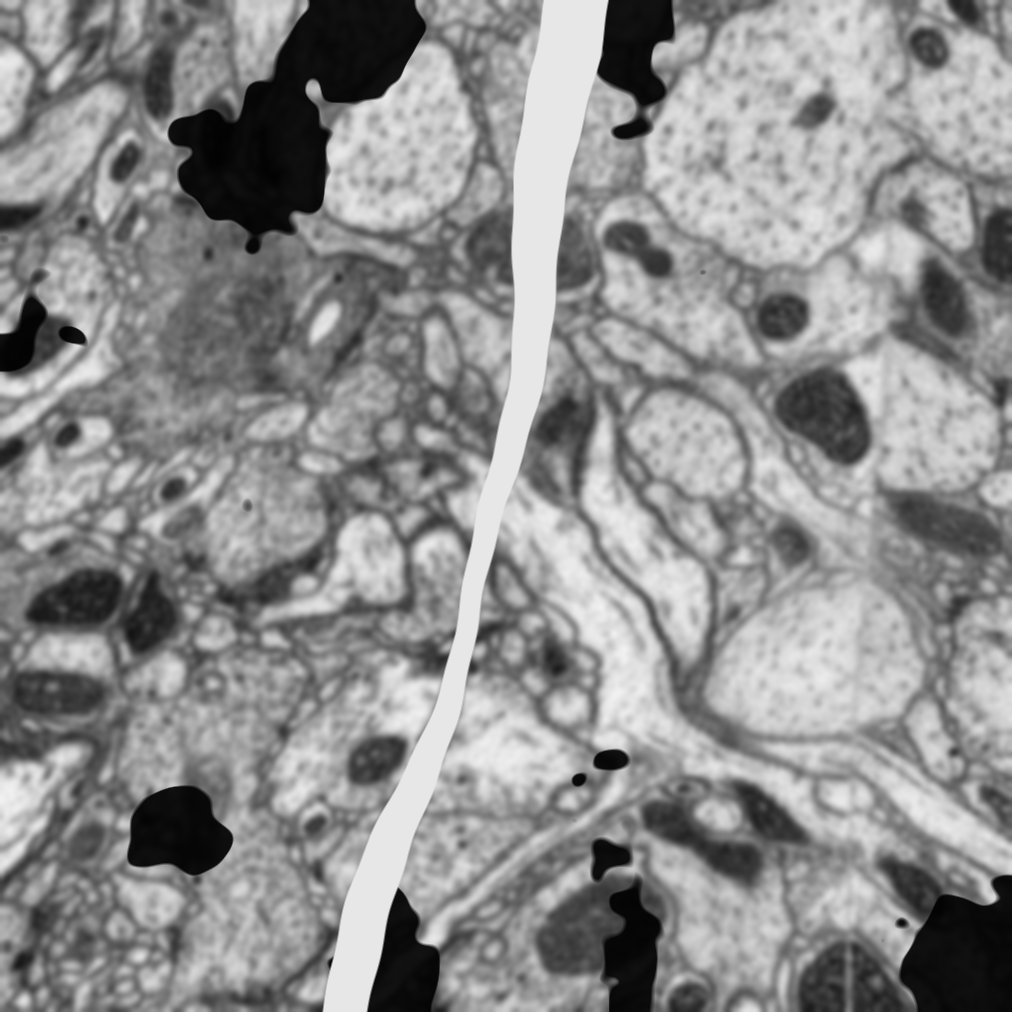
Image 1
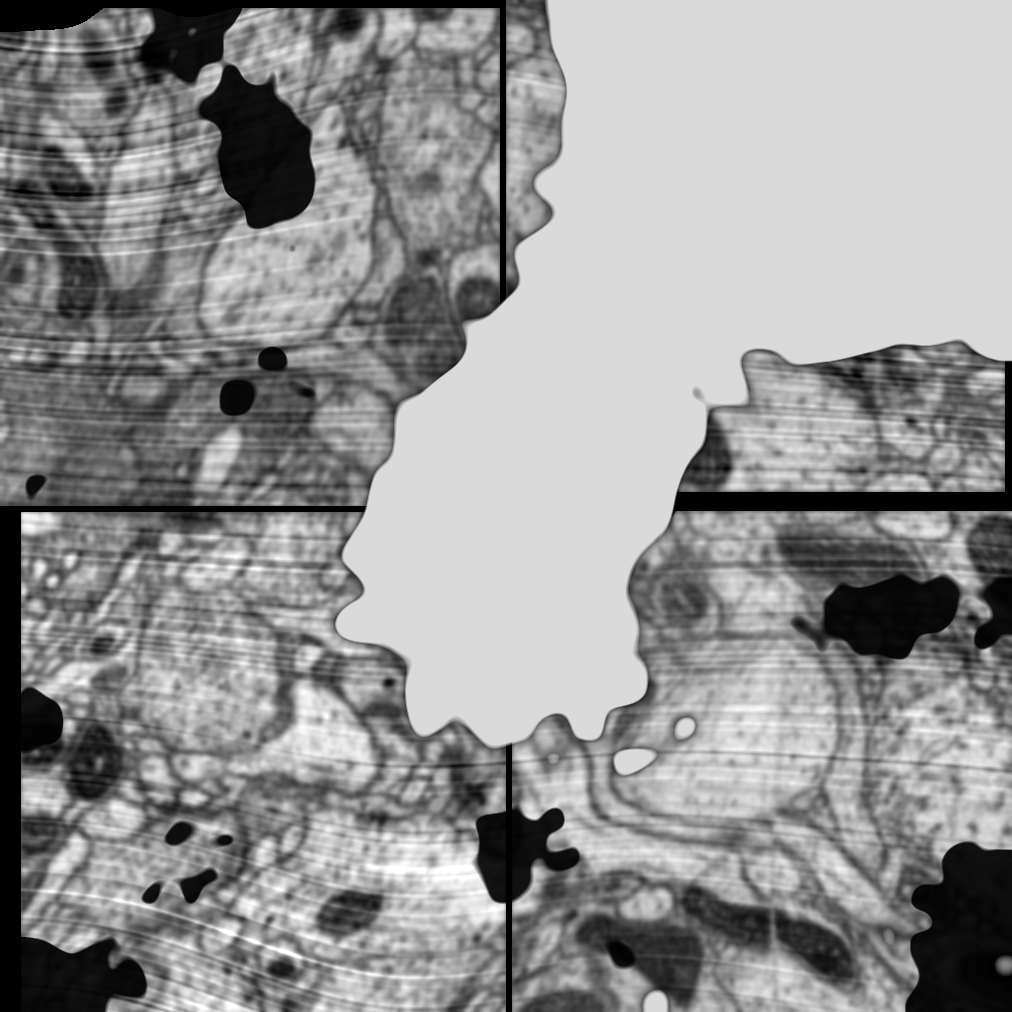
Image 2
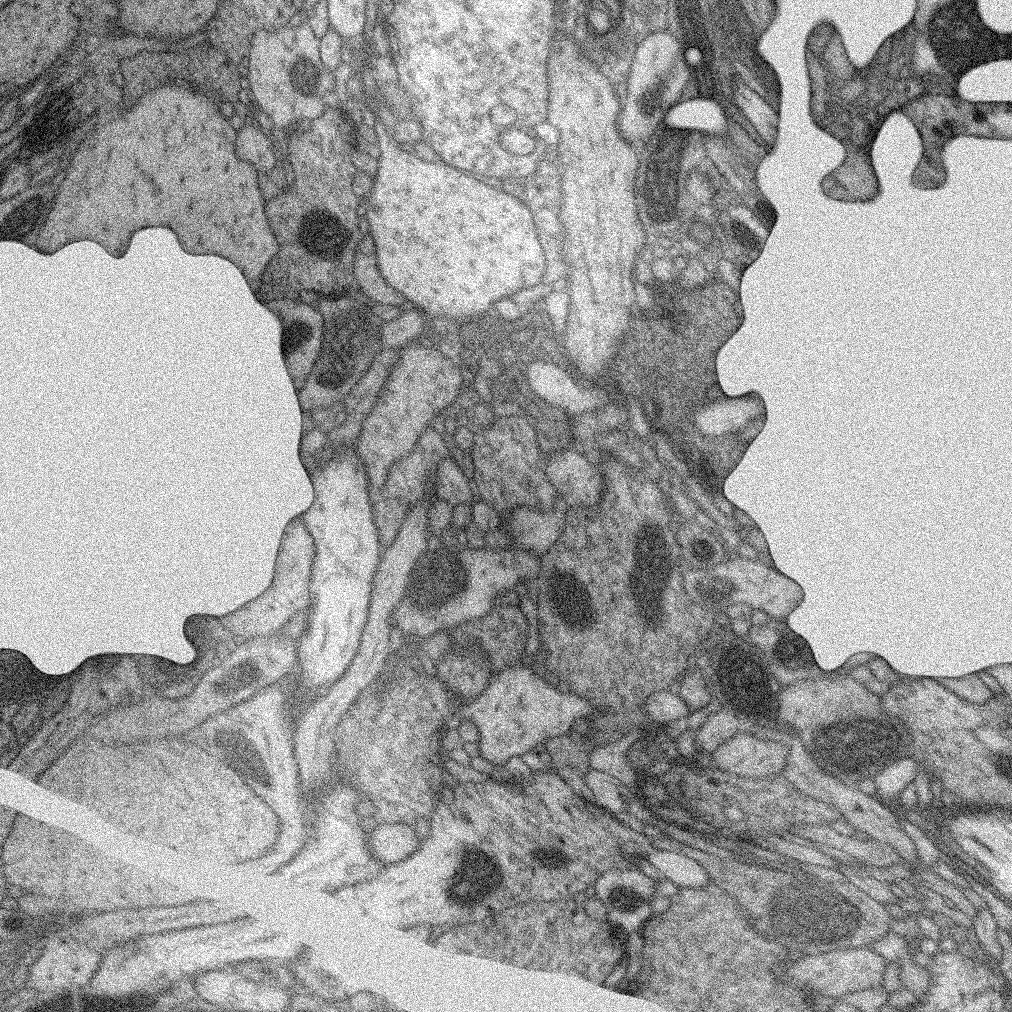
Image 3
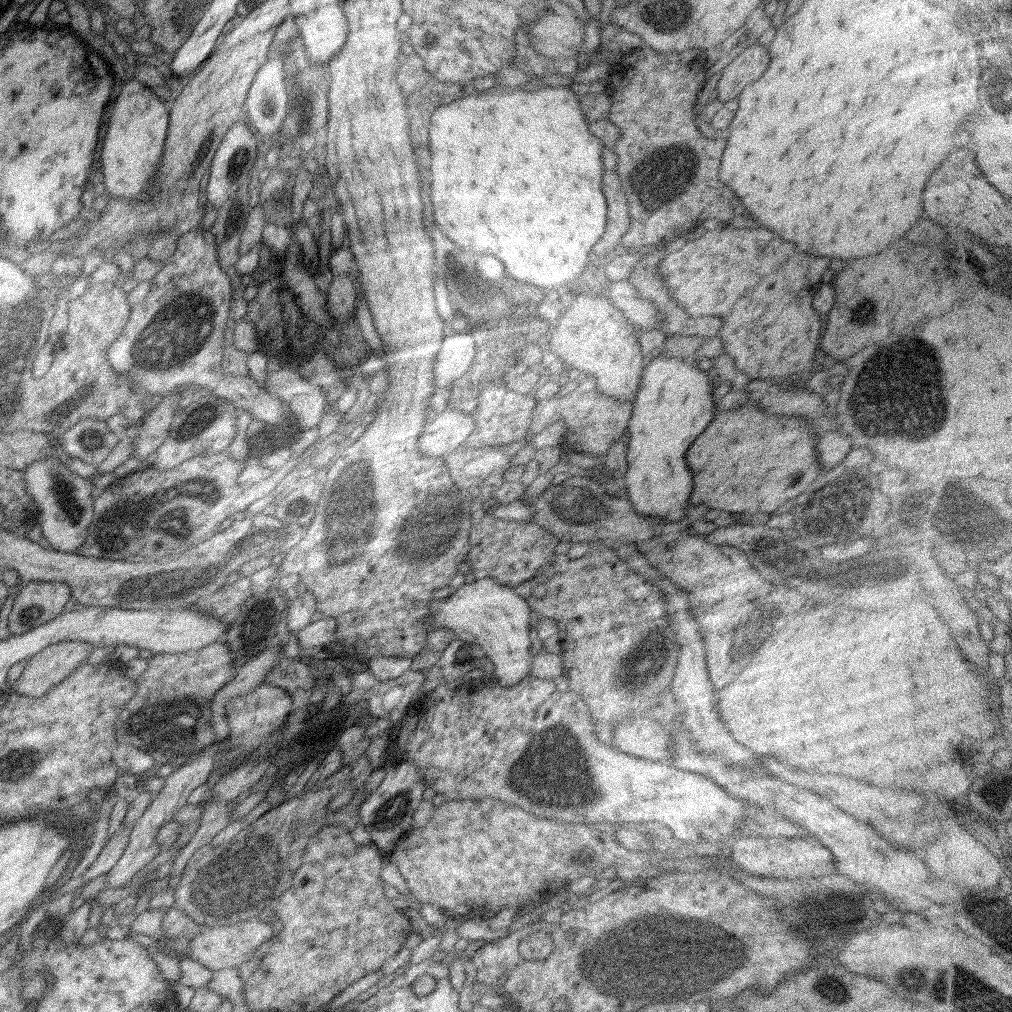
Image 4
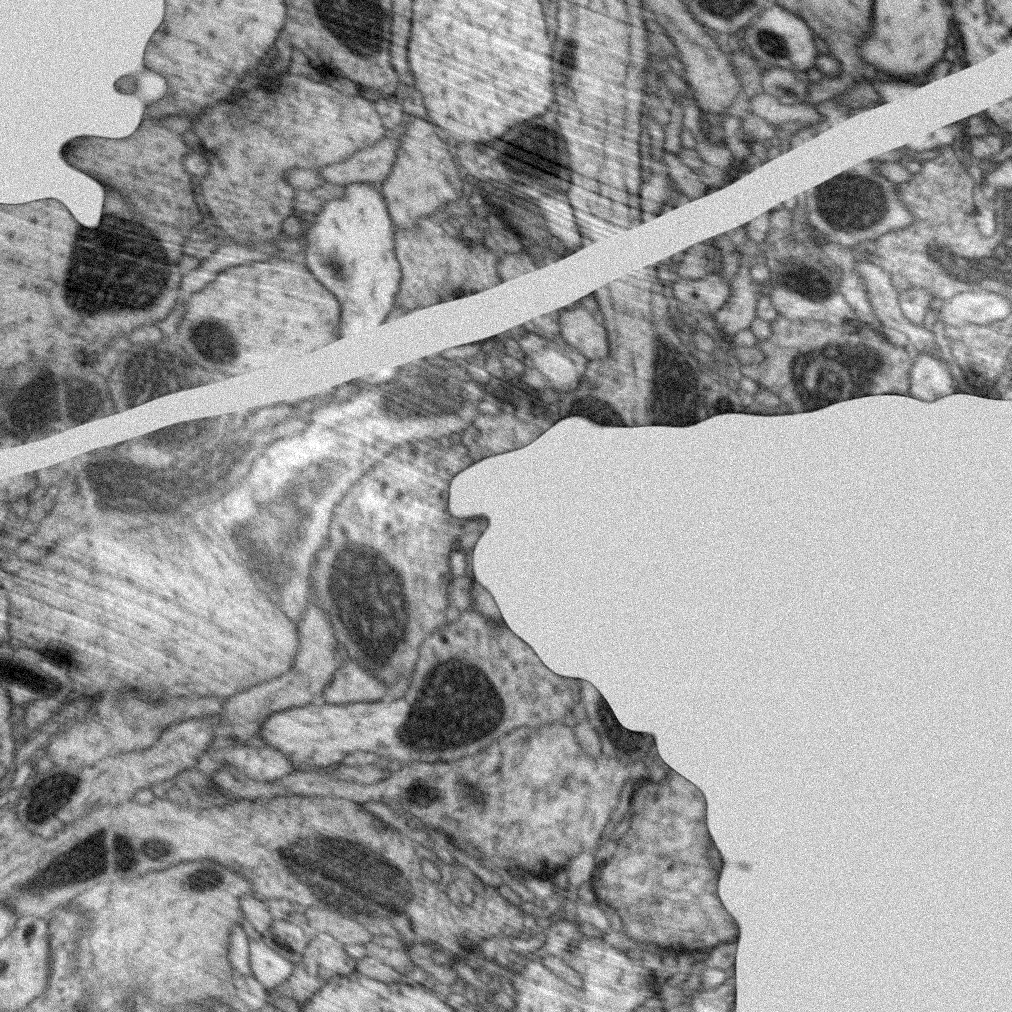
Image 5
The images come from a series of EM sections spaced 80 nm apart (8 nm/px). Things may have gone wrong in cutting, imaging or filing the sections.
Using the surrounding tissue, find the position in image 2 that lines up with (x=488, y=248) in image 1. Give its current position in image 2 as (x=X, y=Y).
(x=396, y=331)

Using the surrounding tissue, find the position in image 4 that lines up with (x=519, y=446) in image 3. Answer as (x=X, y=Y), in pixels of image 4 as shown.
(x=491, y=407)

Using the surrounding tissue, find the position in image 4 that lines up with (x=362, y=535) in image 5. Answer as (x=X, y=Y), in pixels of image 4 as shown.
(x=647, y=619)

